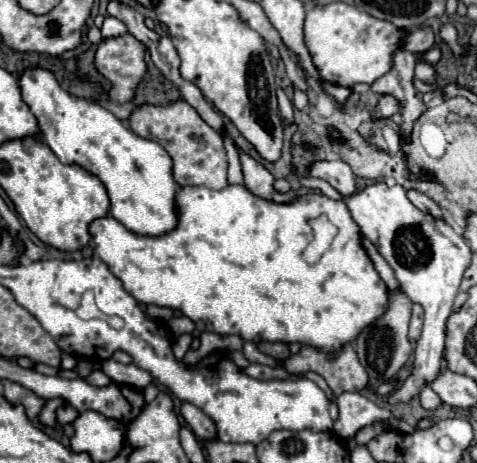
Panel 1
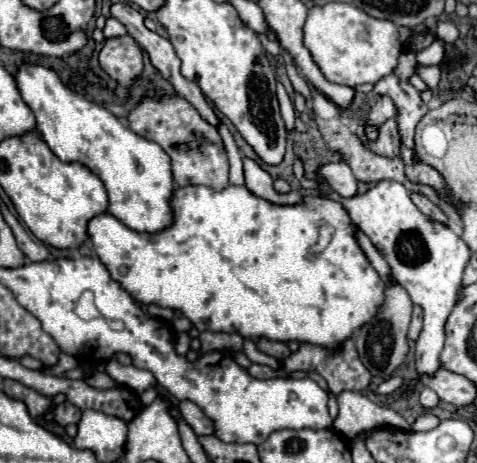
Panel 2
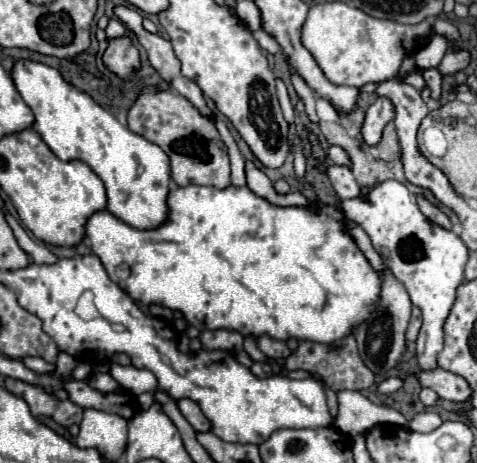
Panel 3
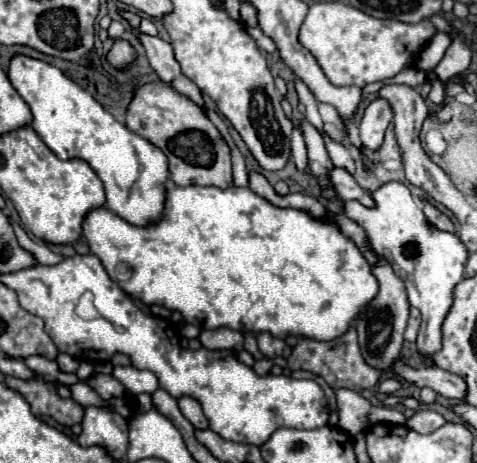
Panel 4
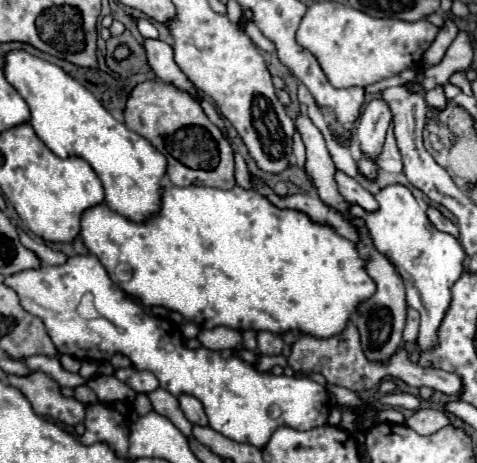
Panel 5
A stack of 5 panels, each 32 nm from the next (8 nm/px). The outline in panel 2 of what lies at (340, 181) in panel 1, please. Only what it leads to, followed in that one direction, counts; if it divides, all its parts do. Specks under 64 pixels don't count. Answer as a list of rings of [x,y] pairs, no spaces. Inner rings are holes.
[[[328,162],[316,170],[320,178],[324,178],[342,198],[350,198],[358,194],[358,182],[346,162]]]

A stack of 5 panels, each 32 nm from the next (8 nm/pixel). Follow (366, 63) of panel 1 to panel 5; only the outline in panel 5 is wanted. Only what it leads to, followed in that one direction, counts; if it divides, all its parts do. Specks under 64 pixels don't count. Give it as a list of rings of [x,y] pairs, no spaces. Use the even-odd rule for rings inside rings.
[[[316,2],[308,6],[296,40],[314,54],[332,86],[364,88],[382,78],[396,76],[406,68],[420,68],[422,56],[436,34],[438,28],[428,20],[404,22],[396,18],[372,18],[340,2]]]

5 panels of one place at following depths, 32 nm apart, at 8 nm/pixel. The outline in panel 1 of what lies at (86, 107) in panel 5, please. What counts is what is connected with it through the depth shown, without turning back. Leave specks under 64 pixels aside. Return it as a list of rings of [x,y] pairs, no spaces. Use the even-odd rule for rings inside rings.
[[[26,70],[20,78],[22,100],[38,120],[44,142],[62,164],[78,164],[96,176],[110,196],[110,216],[140,236],[162,236],[178,224],[172,158],[154,140],[136,136],[98,104],[72,98],[48,70]]]

